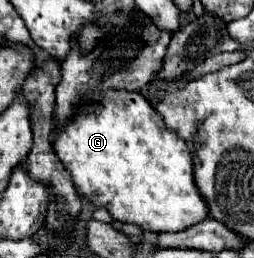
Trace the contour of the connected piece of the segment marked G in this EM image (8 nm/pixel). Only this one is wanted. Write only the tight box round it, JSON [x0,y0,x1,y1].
[53,92,209,232]

